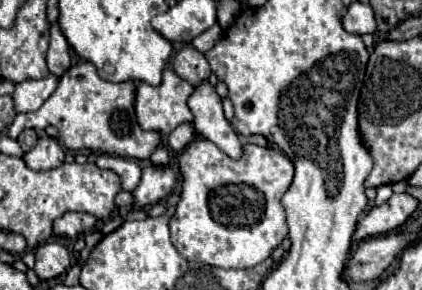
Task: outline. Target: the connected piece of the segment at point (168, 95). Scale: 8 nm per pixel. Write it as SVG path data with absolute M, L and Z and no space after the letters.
M171 68L163 70L163 82L159 86L139 82L137 94L135 94L135 116L139 126L145 130L157 130L157 132L169 134L181 122L191 122L193 114L187 108L187 98L191 96L191 92L193 92L193 86L187 80L181 80Z

